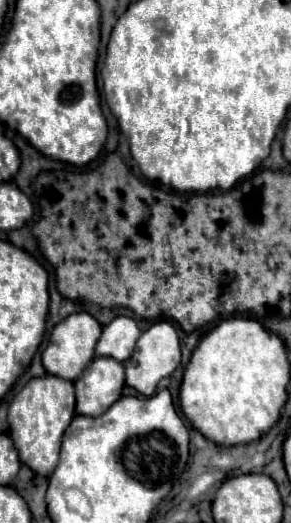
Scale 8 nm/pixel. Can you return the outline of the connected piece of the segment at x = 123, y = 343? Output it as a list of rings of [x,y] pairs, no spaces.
[[[115,317],[109,325],[103,327],[103,333],[95,347],[95,355],[113,357],[123,363],[129,359],[129,353],[133,353],[133,345],[137,343],[139,335],[141,331],[131,317]]]

